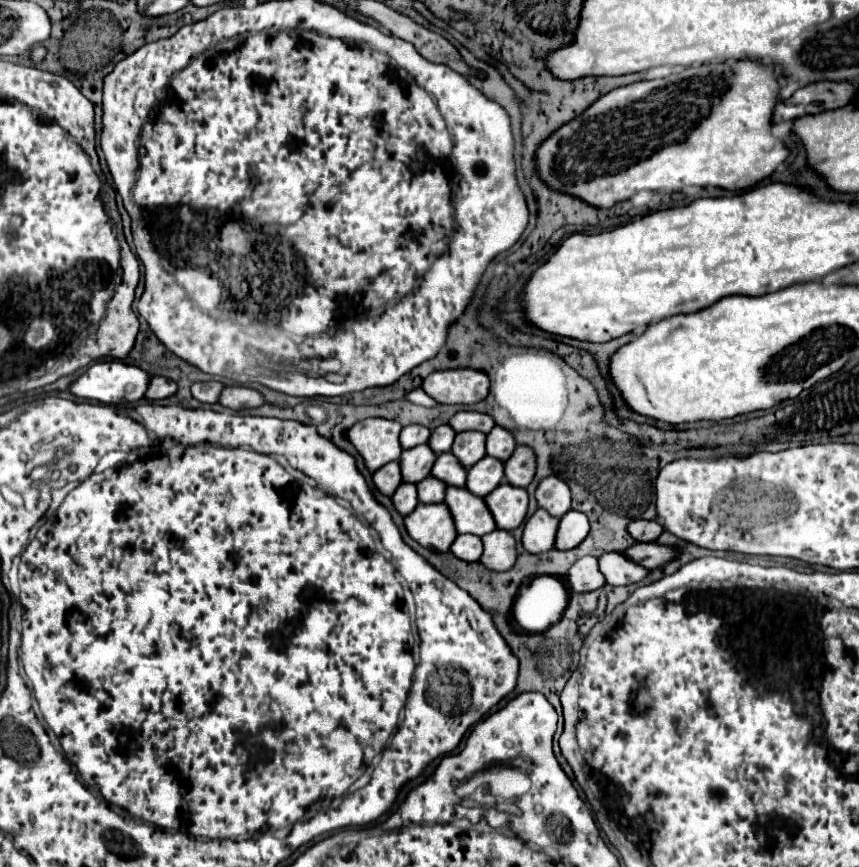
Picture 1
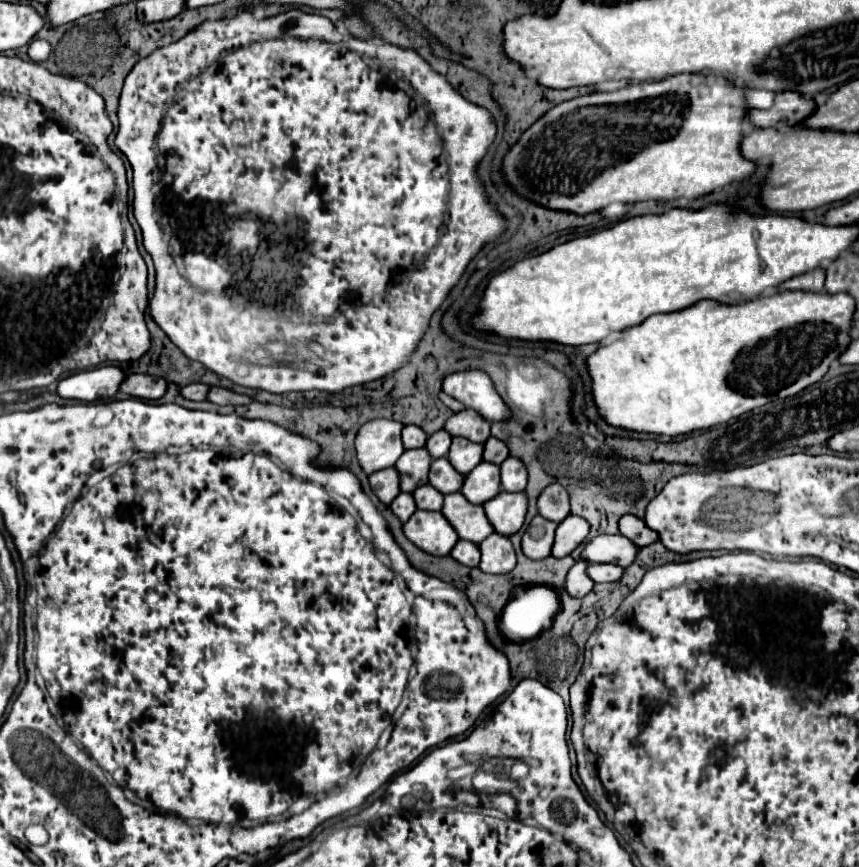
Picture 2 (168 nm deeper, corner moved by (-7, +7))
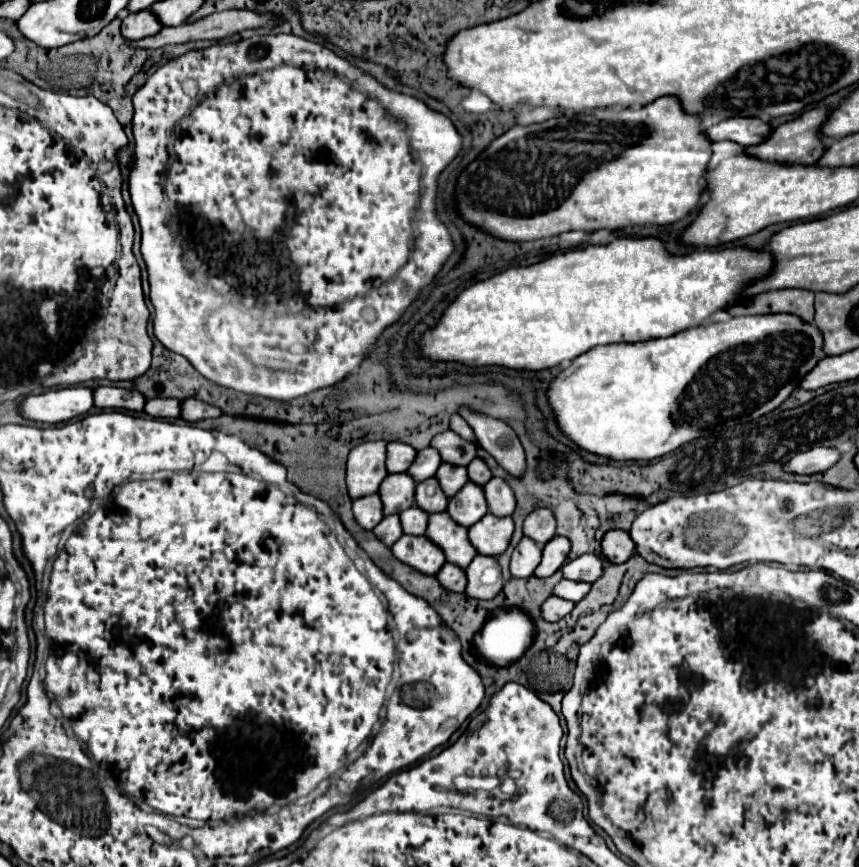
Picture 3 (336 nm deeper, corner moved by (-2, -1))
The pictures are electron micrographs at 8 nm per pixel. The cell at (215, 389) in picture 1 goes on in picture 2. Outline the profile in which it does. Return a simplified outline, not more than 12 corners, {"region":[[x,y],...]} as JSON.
{"region":[[207,384],[183,386],[179,394],[187,400],[205,400]]}

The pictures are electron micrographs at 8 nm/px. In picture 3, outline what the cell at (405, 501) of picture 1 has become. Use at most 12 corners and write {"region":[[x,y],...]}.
{"region":[[384,516],[372,530],[386,546],[404,532],[400,516]]}

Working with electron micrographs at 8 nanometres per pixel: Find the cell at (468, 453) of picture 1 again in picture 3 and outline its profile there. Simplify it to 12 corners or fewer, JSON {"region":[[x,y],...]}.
{"region":[[440,464],[436,478],[448,498],[468,482],[466,468]]}

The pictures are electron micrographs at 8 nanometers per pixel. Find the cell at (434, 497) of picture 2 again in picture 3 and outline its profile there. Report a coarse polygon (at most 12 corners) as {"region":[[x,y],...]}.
{"region":[[418,506],[400,512],[404,534],[426,532],[428,512]]}

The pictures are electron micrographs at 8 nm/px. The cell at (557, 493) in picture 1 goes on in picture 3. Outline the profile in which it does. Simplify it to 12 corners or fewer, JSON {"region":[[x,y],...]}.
{"region":[[536,508],[524,520],[524,536],[546,544],[556,536],[554,514]]}

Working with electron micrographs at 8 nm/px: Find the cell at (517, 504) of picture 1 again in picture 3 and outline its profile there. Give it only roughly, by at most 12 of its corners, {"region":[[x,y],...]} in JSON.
{"region":[[490,516],[470,526],[472,546],[500,556],[512,538],[512,516]]}

